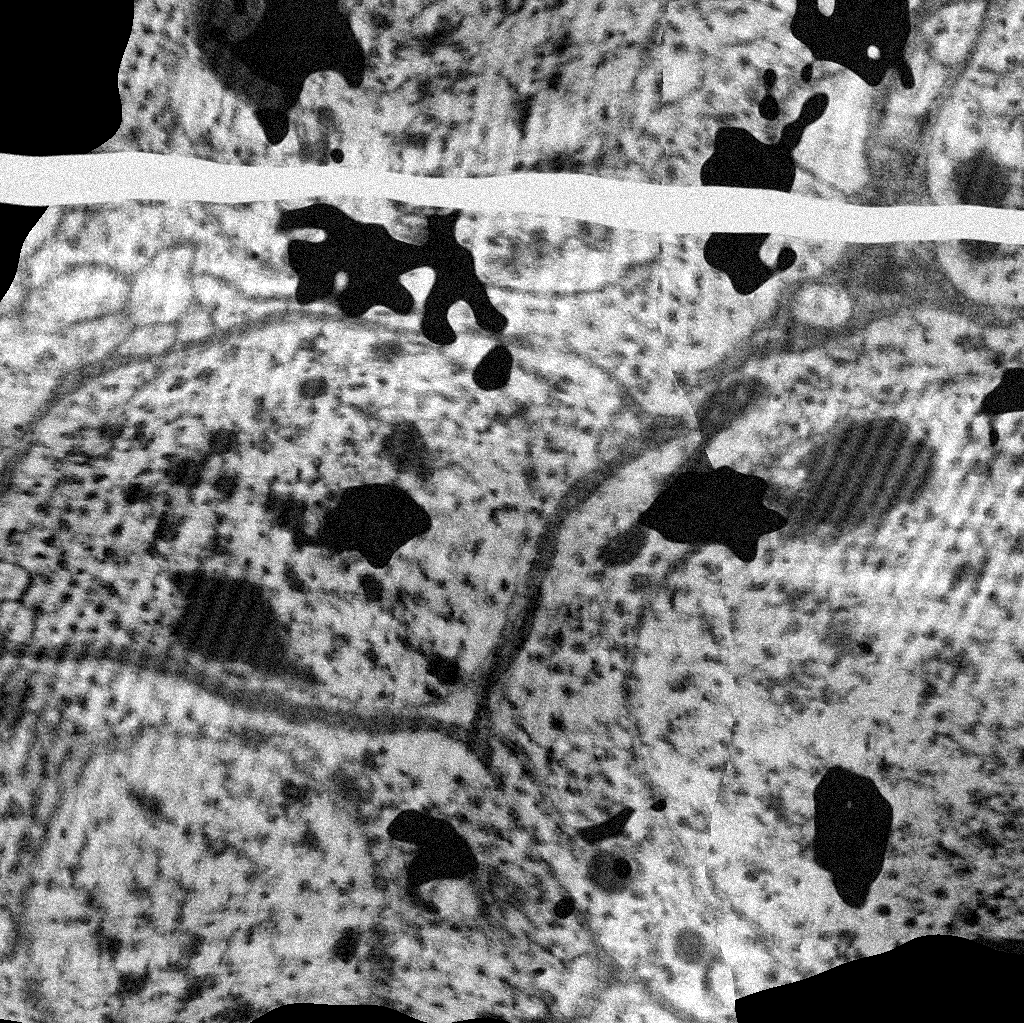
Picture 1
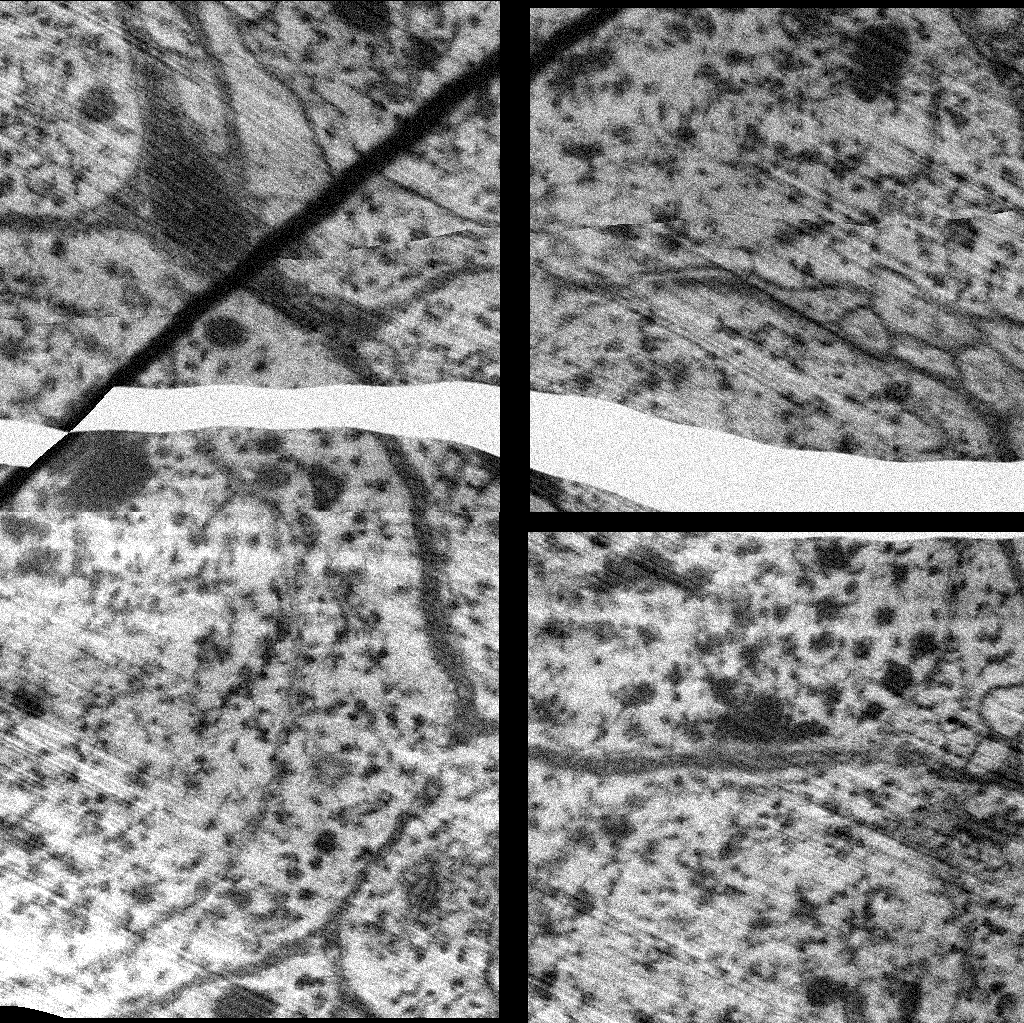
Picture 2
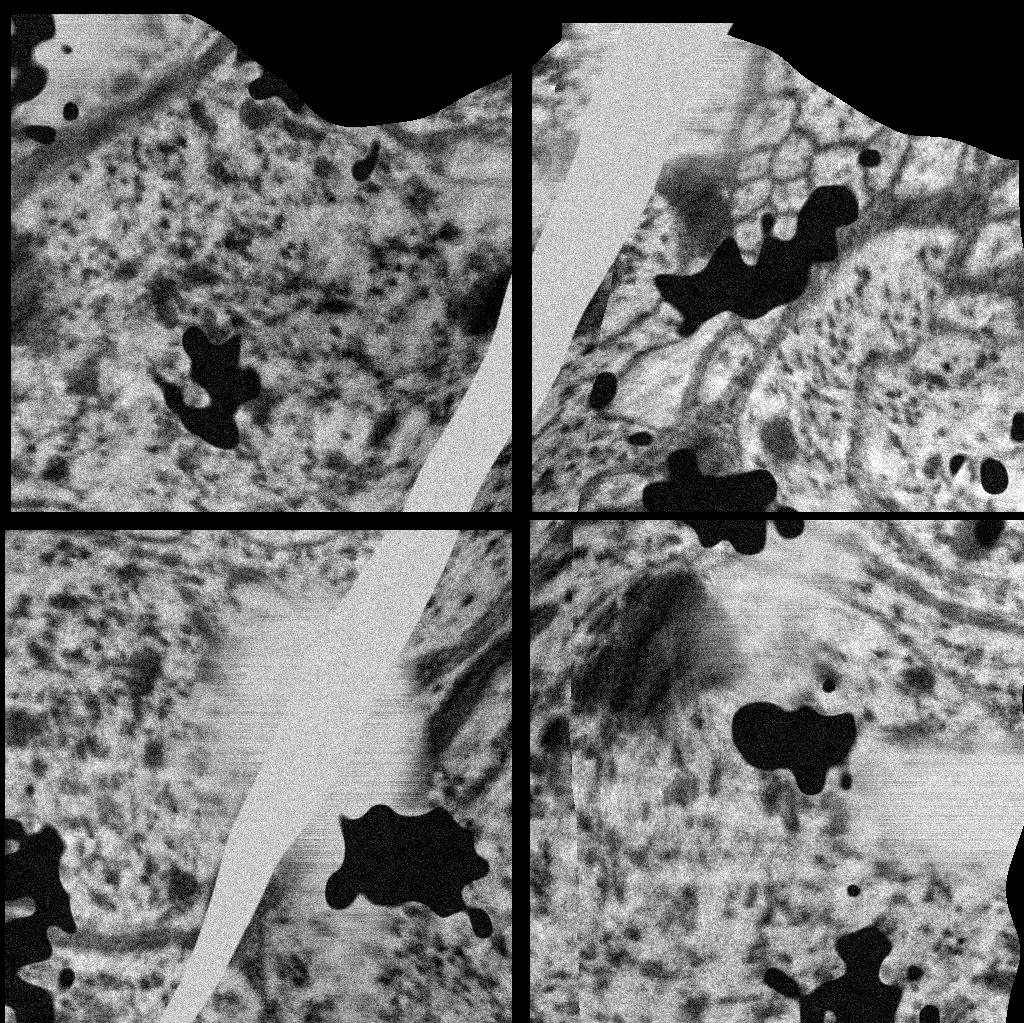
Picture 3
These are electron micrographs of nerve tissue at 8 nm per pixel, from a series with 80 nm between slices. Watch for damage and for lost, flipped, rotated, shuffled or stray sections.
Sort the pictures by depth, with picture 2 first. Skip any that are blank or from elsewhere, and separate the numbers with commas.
2, 3, 1

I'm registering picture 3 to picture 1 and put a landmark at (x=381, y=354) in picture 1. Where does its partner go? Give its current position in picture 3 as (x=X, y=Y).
(x=126, y=576)

